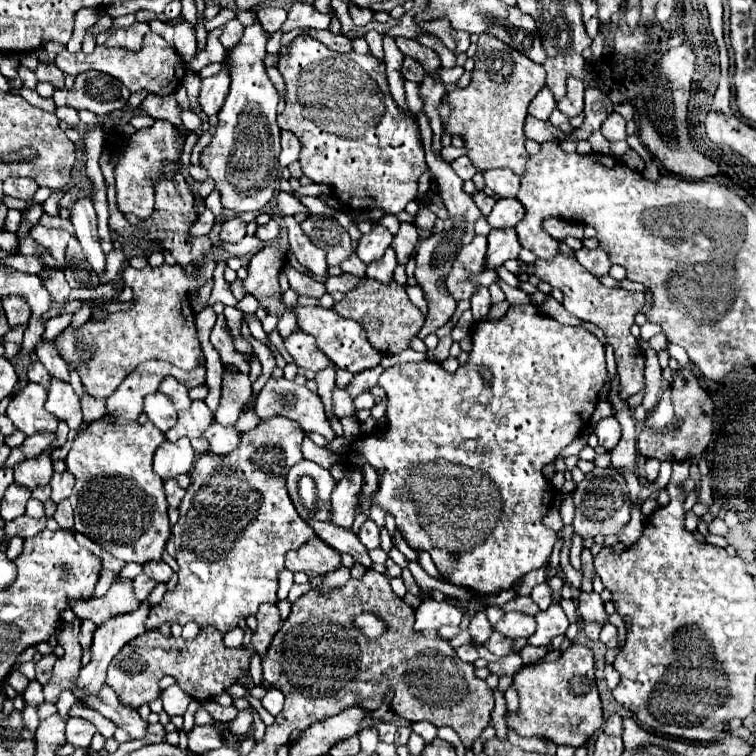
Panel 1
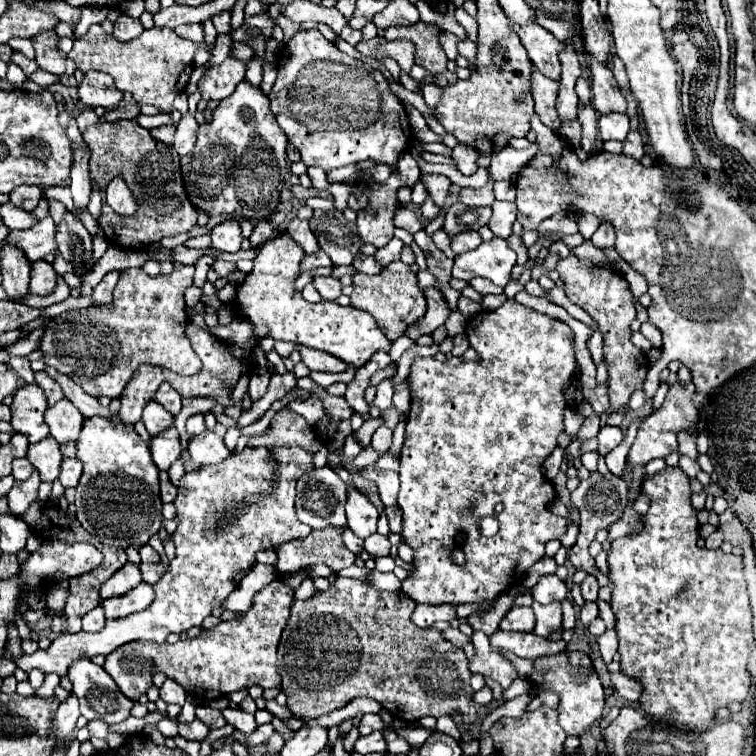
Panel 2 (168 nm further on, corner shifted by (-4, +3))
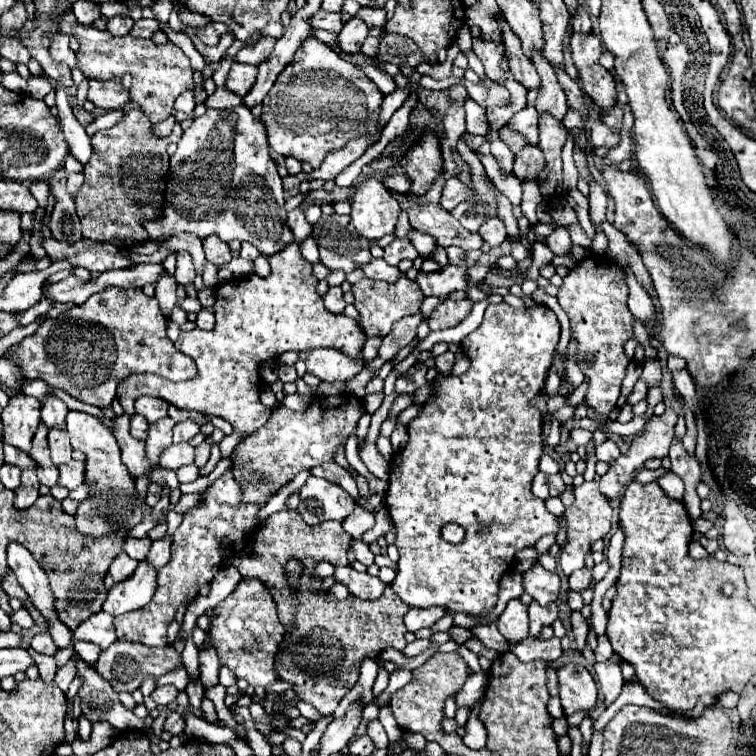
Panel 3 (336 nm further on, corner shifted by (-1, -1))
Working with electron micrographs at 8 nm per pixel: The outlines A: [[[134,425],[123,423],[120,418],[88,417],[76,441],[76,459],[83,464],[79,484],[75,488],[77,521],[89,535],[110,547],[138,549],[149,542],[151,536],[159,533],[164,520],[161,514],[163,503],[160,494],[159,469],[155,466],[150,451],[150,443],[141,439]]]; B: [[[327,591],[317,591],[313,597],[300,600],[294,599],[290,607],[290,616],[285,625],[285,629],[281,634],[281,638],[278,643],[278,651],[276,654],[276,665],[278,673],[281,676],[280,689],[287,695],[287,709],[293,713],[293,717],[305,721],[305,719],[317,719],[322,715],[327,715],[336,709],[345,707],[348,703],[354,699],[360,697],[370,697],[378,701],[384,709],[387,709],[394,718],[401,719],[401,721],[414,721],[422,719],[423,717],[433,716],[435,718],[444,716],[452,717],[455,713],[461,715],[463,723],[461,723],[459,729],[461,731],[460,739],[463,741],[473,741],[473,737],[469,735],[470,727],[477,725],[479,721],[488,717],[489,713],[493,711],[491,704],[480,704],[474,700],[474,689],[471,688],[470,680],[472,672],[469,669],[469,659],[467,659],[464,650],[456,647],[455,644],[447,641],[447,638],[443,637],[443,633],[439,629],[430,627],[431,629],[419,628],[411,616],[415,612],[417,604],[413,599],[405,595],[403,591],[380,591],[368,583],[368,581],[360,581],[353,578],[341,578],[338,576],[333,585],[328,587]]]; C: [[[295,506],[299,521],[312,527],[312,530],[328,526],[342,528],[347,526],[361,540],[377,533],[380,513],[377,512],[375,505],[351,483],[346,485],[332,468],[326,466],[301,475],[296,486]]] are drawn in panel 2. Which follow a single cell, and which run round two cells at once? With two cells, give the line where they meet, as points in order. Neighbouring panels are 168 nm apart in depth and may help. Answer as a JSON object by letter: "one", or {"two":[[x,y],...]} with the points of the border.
{"A":"one","B":"one","C":{"two":[[346,485],[346,501],[344,503],[346,525]]}}

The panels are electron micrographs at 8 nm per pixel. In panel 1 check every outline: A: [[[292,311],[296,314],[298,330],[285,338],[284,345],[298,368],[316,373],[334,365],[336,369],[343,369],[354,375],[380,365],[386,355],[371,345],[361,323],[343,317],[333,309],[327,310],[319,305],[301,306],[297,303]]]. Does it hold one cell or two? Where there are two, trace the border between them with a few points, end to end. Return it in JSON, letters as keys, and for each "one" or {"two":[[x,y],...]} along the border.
{"A":{"two":[[298,330],[307,333],[313,339],[316,347],[332,364]]}}

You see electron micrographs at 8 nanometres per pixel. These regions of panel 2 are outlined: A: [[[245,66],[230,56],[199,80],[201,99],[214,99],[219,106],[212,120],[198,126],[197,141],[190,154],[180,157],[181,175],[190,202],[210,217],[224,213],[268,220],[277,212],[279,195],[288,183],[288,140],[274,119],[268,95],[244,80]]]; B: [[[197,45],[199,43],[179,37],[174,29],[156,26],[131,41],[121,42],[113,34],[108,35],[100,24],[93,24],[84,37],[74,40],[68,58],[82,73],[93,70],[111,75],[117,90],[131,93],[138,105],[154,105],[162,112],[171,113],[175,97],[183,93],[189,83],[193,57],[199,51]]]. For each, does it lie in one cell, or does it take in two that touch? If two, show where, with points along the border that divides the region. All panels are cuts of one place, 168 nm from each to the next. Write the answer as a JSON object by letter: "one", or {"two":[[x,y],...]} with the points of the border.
{"A":{"two":[[244,80],[232,93],[219,102]]},"B":"one"}

